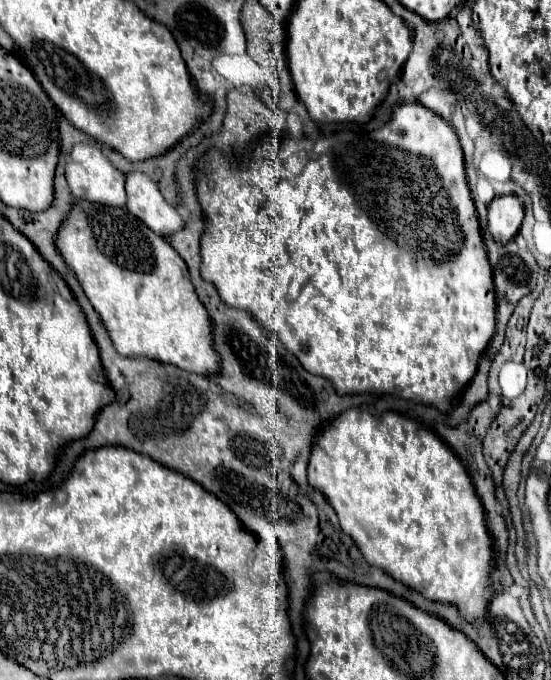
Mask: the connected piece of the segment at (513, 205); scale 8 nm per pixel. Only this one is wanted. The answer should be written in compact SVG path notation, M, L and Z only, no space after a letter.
M516 195L494 197L488 205L488 227L498 243L512 241L524 219L524 207Z

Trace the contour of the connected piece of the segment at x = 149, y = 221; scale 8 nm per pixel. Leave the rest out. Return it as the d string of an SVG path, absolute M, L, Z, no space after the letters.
M130 173L126 177L126 193L128 211L142 219L154 233L168 239L172 233L184 227L184 221L178 211L170 203L166 203L166 199L150 177L142 173Z

